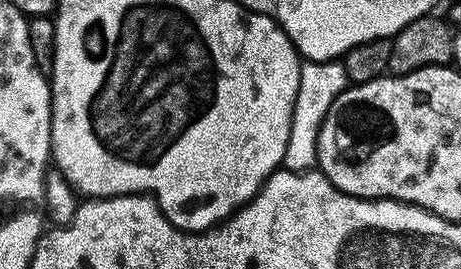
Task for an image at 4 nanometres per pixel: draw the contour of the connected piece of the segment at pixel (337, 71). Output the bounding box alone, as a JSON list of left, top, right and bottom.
[282,60,348,173]

